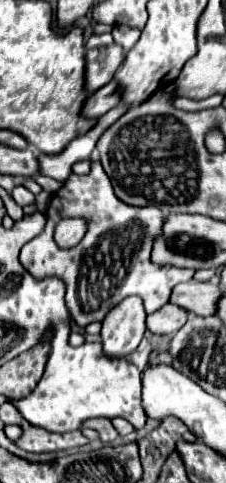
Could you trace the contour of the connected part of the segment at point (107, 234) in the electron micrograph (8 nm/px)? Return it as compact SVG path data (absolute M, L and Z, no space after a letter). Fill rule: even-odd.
M99 160L91 162L89 174L71 174L63 182L63 186L51 196L45 216L45 230L21 248L19 260L23 268L35 278L57 276L65 282L65 304L69 306L71 318L83 328L91 322L101 322L113 306L133 294L143 298L145 312L151 314L169 302L175 284L189 282L195 274L187 268L157 266L149 262L151 238L161 228L163 214L153 206L139 208L121 202L115 196L109 176L105 174ZM65 218L83 218L87 222L87 232L83 240L67 250L59 248L53 240L55 224Z

